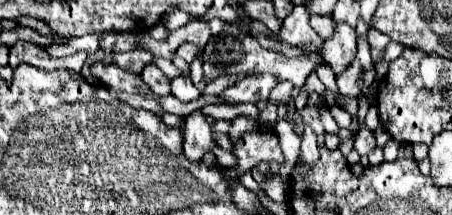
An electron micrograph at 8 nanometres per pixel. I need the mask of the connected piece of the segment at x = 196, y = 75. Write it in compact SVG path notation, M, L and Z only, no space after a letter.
M197 60L197 62L193 62L193 64L191 64L191 80L193 80L193 84L199 88L199 92L203 92L203 90L205 90L207 82L205 82L205 78L203 78L201 60Z

